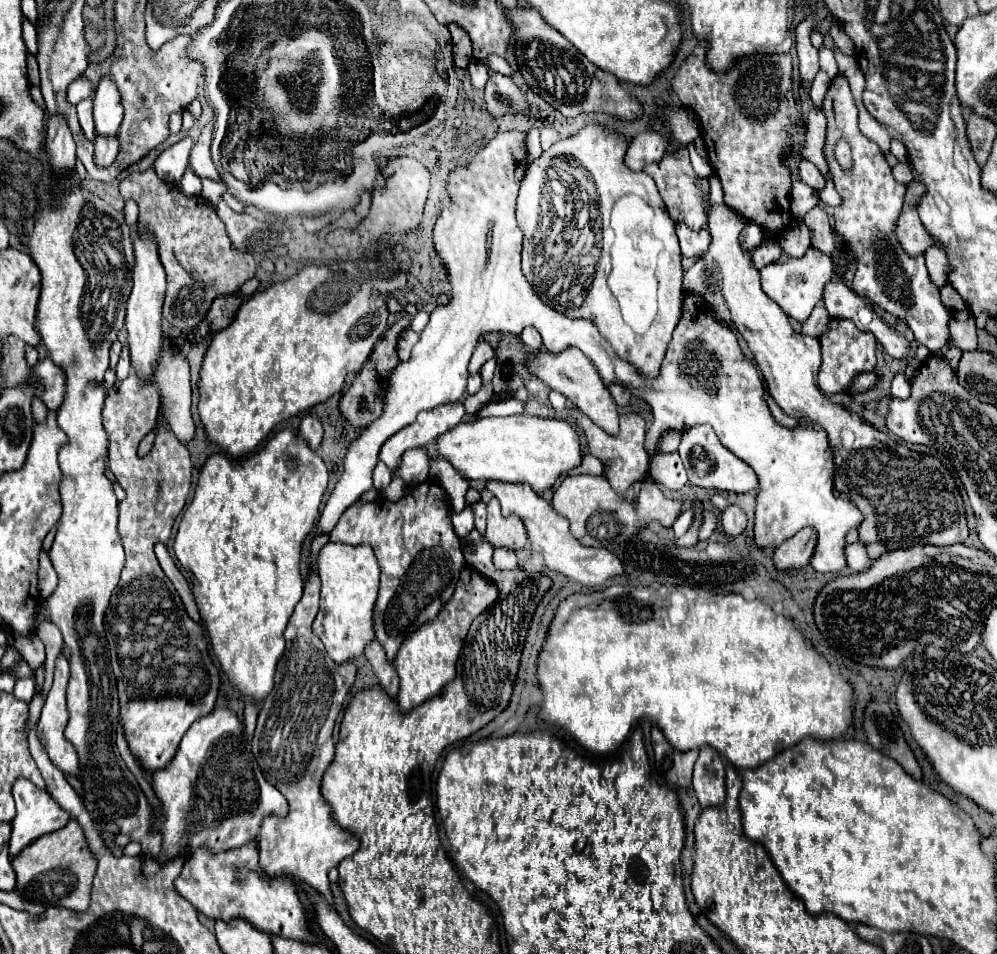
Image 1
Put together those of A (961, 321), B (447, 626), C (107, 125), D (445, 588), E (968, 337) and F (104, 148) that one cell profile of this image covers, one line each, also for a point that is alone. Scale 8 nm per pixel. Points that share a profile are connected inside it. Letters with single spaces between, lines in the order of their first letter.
A E
B
C
D
F

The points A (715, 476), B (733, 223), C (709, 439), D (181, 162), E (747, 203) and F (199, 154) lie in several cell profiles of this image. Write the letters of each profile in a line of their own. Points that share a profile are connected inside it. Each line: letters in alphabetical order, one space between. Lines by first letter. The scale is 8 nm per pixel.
A C
B
D
E
F

